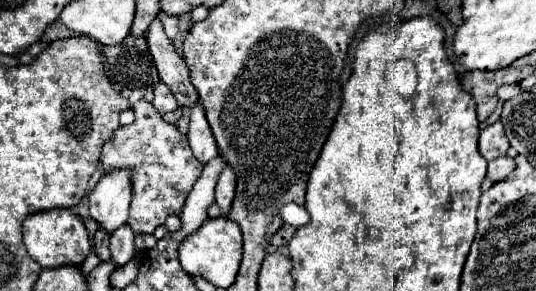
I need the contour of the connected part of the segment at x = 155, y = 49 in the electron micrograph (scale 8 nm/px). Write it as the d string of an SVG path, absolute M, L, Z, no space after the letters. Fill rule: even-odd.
M156 16L146 32L148 50L156 62L160 80L172 90L178 106L192 106L198 100L198 92L190 82L190 70L186 62L176 54L172 42L164 34L164 26Z

